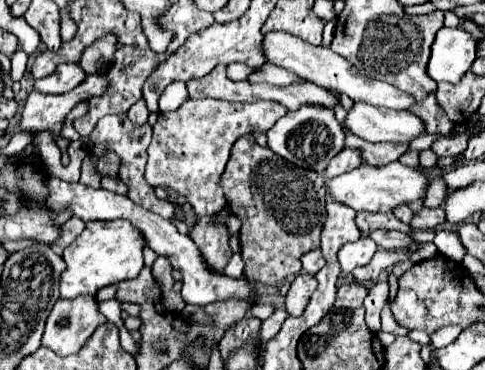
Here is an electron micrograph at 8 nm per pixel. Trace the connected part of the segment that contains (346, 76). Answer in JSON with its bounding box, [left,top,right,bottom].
[263,31,415,109]

